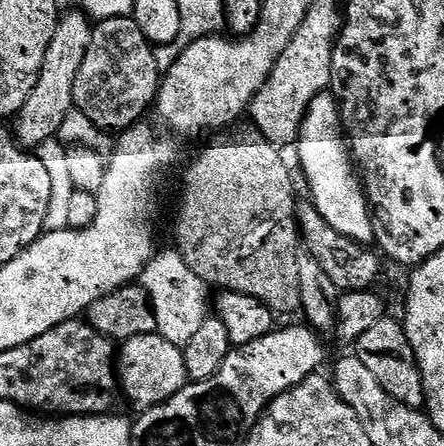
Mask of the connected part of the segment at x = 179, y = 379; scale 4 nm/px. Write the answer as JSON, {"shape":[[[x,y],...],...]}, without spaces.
{"shape":[[[158,333],[128,339],[122,344],[117,355],[117,378],[121,384],[122,394],[127,394],[128,401],[139,407],[140,412],[158,407],[189,382],[183,348],[165,341],[165,337]]]}

